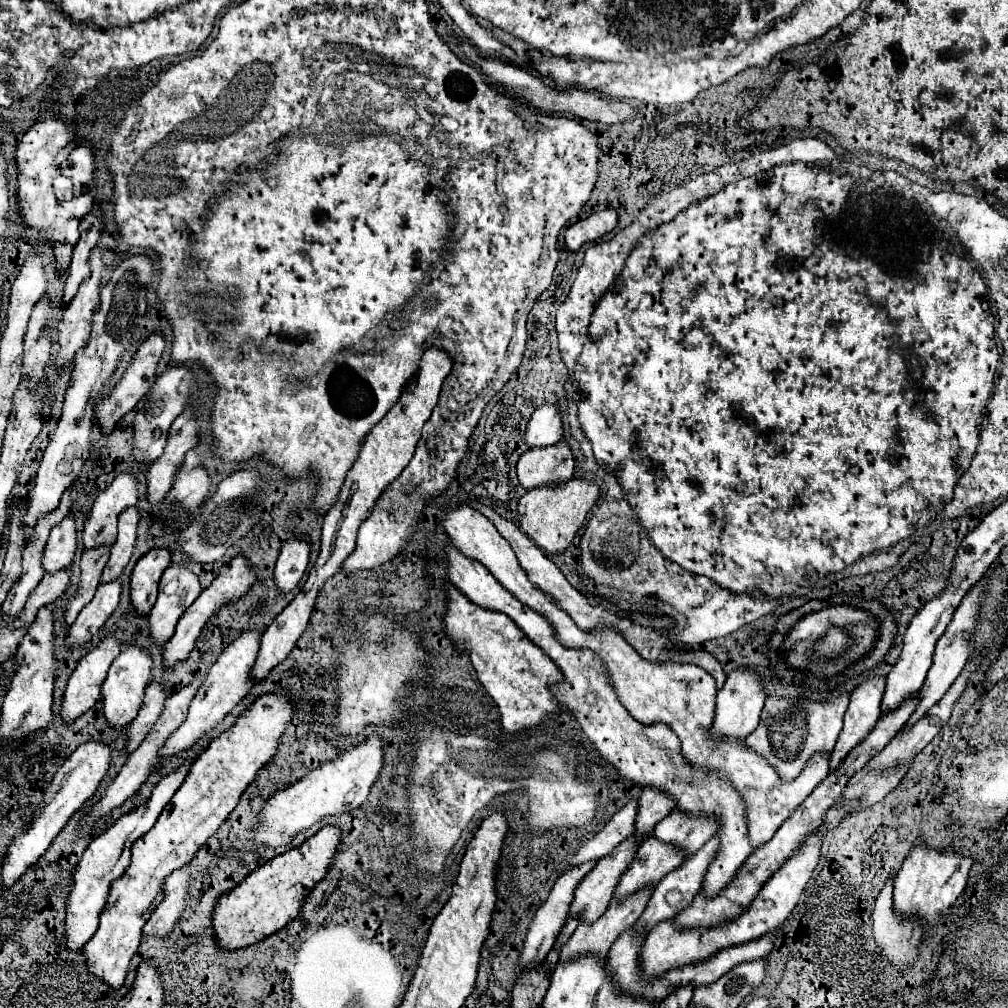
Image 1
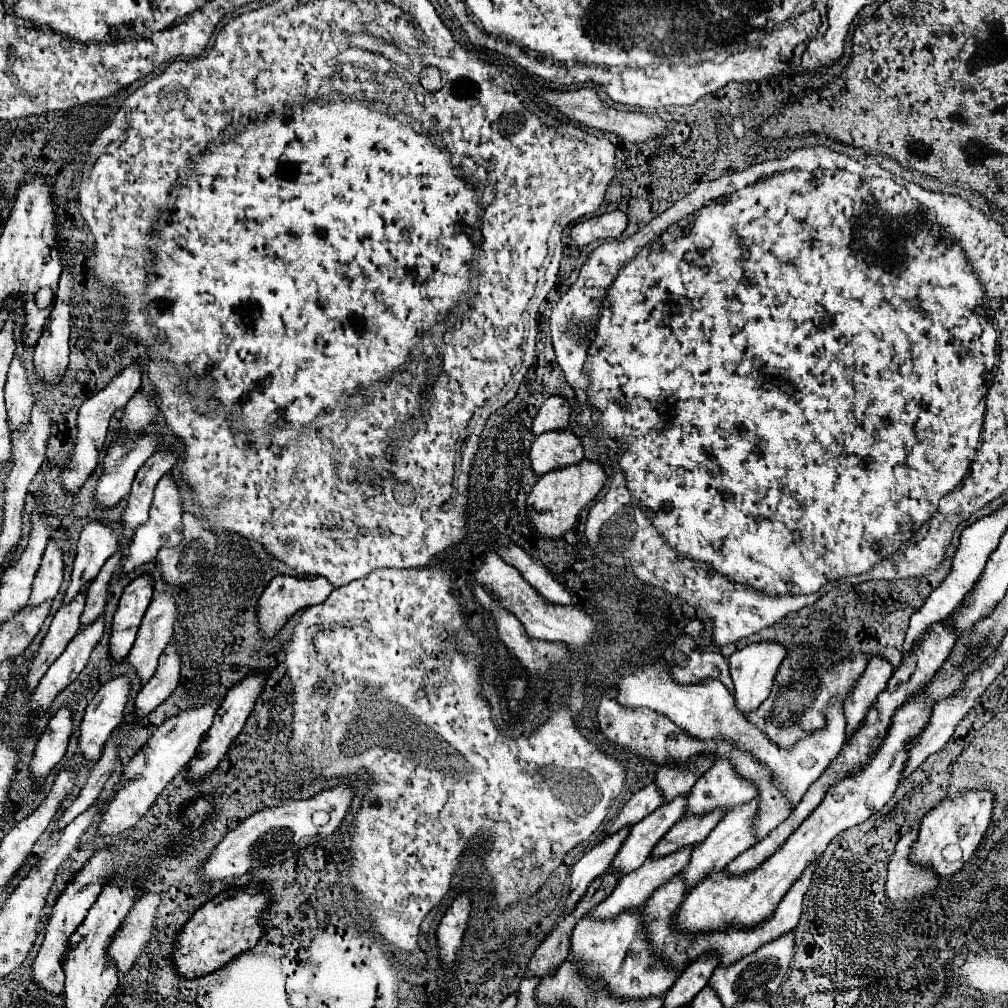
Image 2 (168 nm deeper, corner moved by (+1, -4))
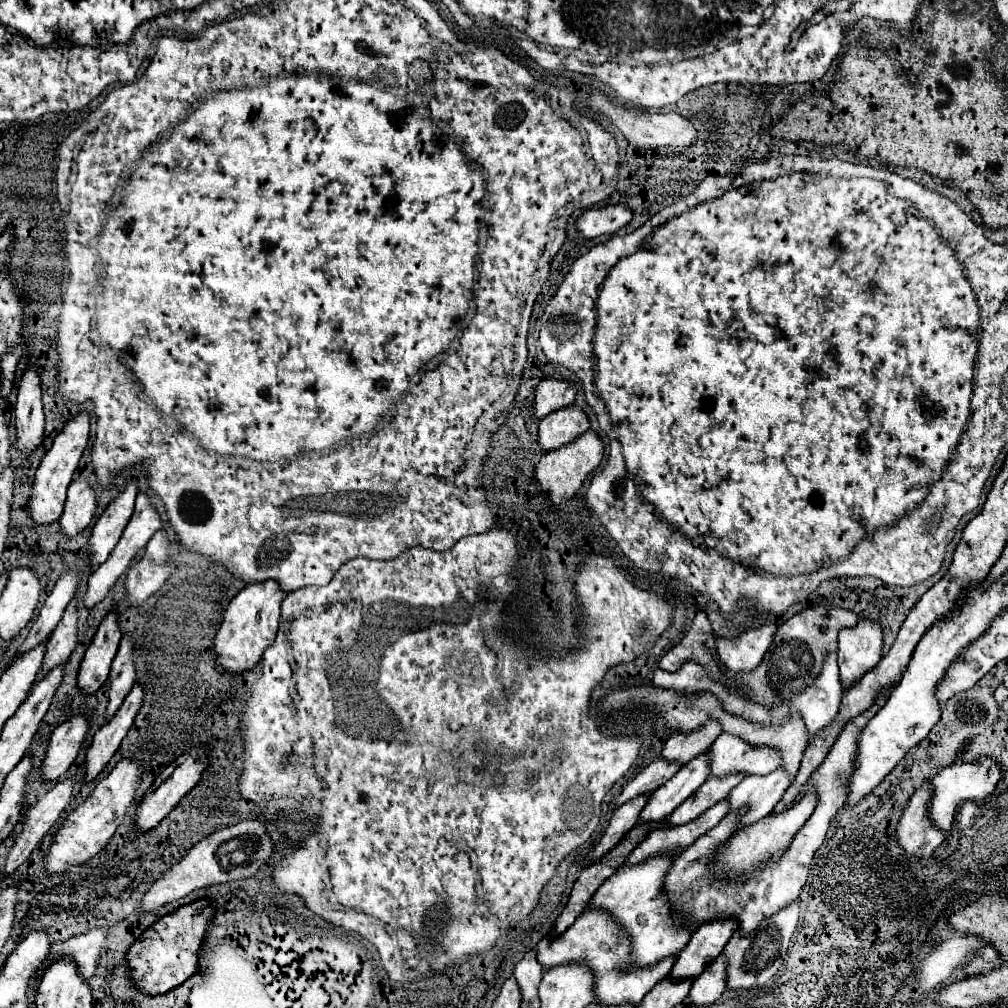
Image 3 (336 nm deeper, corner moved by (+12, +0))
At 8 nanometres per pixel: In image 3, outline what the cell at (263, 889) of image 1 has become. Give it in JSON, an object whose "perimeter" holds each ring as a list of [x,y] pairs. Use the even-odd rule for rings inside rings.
{"perimeter":[[[196,900],[162,916],[156,924],[144,930],[128,950],[128,970],[132,982],[136,982],[134,986],[146,996],[158,996],[186,982],[196,972],[204,932],[208,930],[212,916],[214,908],[210,900]]]}

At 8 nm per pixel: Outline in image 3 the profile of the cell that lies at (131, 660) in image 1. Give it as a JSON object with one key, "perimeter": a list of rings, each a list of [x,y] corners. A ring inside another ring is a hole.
{"perimeter":[[[76,716],[64,724],[60,724],[48,742],[48,750],[46,750],[46,758],[42,762],[42,770],[40,770],[40,778],[42,780],[56,780],[60,778],[70,764],[74,762],[80,744],[88,732],[90,724],[84,716]]]}

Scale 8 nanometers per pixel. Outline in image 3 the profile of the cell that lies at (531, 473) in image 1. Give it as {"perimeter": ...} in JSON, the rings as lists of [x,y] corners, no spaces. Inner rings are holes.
{"perimeter":[[[566,406],[548,414],[538,428],[538,444],[544,452],[560,448],[590,428],[588,416],[578,406]]]}

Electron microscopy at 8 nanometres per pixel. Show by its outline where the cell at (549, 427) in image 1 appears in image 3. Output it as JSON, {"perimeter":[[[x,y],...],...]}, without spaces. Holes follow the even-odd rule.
{"perimeter":[[[544,378],[536,388],[536,416],[544,418],[554,410],[574,404],[576,384],[566,378]]]}

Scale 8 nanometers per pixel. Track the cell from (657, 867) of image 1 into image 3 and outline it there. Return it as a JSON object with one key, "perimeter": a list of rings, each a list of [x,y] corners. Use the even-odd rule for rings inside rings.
{"perimeter":[[[728,774],[724,778],[708,778],[688,800],[684,800],[676,812],[670,814],[668,826],[680,826],[684,822],[692,822],[704,810],[714,806],[716,802],[724,800],[730,790],[744,778],[744,774]]]}

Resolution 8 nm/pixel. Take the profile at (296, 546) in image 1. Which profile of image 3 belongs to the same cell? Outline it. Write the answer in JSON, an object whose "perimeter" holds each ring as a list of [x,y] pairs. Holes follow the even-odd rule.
{"perimeter":[[[260,582],[260,584],[248,584],[244,590],[240,590],[228,610],[224,612],[224,618],[220,622],[220,630],[214,638],[214,654],[216,654],[216,668],[220,668],[220,674],[244,674],[252,670],[260,660],[268,646],[272,646],[280,622],[280,604],[284,600],[286,592],[280,590],[278,582]]]}

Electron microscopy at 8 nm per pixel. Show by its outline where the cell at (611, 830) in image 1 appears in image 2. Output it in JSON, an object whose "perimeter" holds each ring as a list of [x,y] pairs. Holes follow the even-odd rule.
{"perimeter":[[[649,784],[645,788],[641,788],[637,794],[633,794],[633,798],[623,806],[621,814],[615,818],[615,822],[611,824],[609,834],[619,832],[621,828],[631,828],[637,822],[641,822],[645,816],[649,816],[651,812],[655,812],[661,806],[661,794],[655,788],[655,784]]]}

